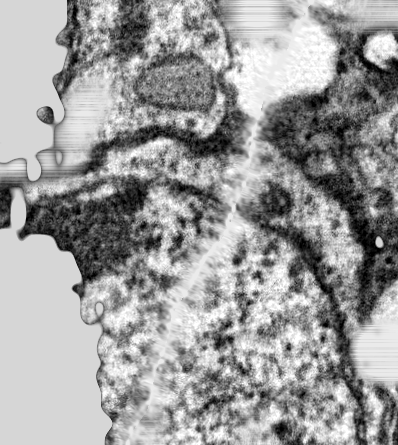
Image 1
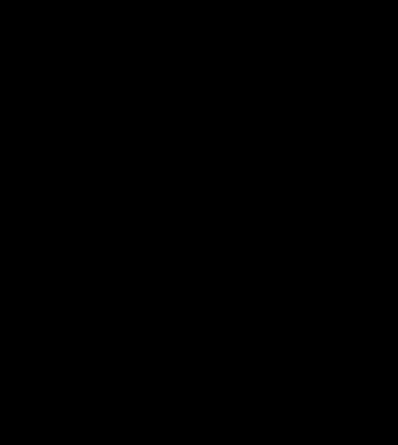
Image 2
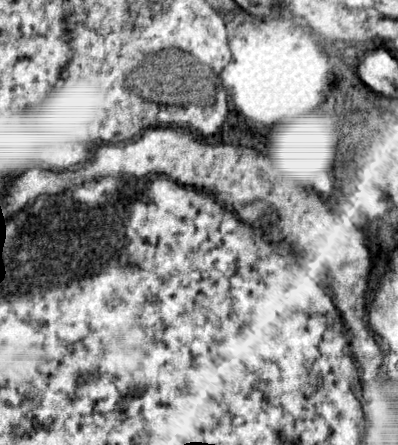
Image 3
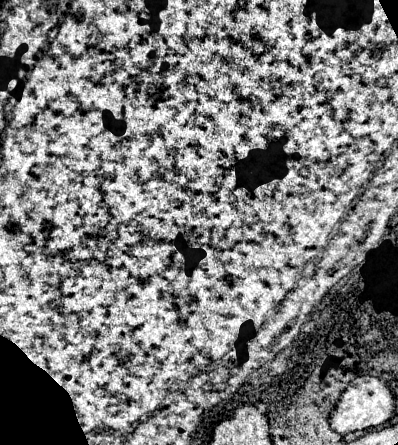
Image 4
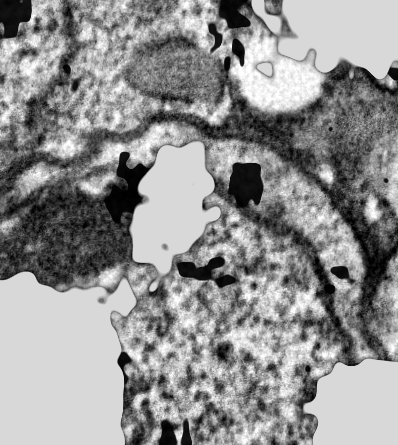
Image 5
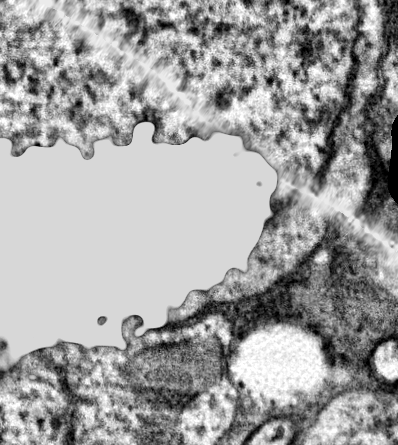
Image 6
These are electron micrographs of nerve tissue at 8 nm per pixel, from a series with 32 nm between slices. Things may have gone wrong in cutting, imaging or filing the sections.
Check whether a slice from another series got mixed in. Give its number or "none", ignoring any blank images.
4

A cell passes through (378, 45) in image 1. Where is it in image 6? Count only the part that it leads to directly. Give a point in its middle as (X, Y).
(396, 358)

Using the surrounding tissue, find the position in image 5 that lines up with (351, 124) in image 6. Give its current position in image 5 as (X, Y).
(350, 318)

